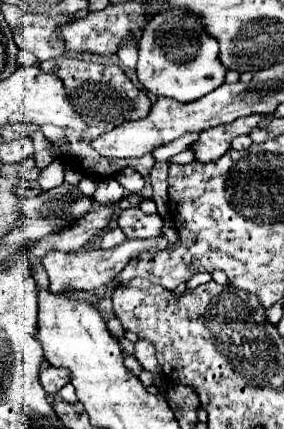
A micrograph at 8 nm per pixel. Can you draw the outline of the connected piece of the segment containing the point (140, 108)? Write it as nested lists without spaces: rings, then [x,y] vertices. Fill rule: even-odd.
[[[57,58],[57,60],[39,62],[39,68],[43,72],[53,72],[61,78],[65,92],[67,92],[67,100],[71,102],[71,106],[75,106],[77,114],[87,122],[85,134],[91,138],[99,136],[101,132],[113,130],[115,126],[127,120],[145,118],[151,110],[153,100],[147,96],[147,92],[137,88],[125,76],[123,68],[115,64],[105,66],[105,64],[93,64],[93,62],[85,62],[77,58]]]

